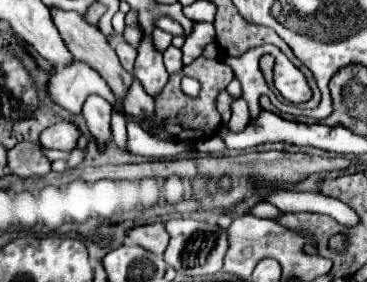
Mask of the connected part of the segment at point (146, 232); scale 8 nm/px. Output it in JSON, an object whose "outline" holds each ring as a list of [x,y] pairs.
{"outline":[[[160,222],[146,224],[146,226],[134,226],[126,232],[124,242],[142,246],[154,254],[164,254],[166,246],[168,246],[168,232],[166,232],[164,224],[160,224]]]}

